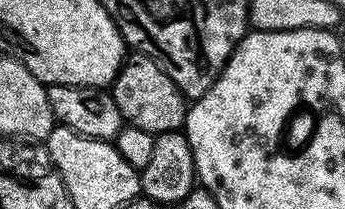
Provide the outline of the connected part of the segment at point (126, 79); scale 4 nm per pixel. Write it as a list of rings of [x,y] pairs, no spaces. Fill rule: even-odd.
[[[134,52],[126,56],[125,64],[121,66],[119,75],[113,80],[111,92],[115,99],[115,107],[119,107],[122,122],[139,127],[139,131],[151,134],[175,132],[185,123],[187,98],[181,88],[163,71],[159,63],[149,57]]]

